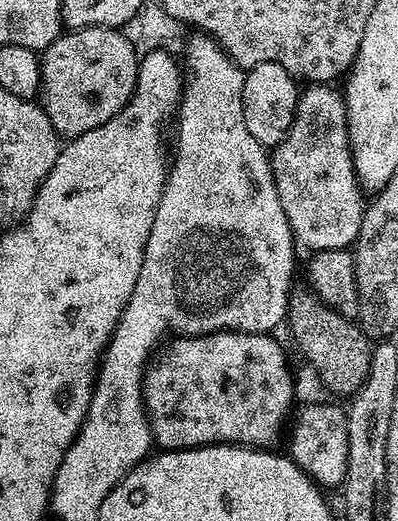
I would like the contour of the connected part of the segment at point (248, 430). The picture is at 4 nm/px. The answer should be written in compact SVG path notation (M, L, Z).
M224 331L204 333L202 337L179 335L168 340L167 353L160 352L143 374L143 408L147 410L147 424L151 426L154 444L163 451L220 443L265 450L278 446L275 444L282 437L284 440L289 414L296 401L287 353L273 338L271 333Z

